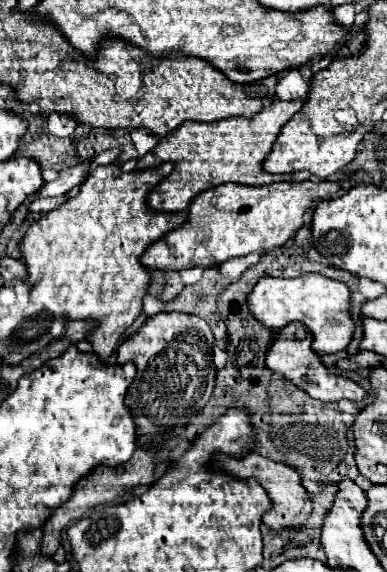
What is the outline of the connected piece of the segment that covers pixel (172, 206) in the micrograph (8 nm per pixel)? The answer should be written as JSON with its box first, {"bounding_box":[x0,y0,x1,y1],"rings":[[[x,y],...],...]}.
{"bounding_box":[136,100,304,212],"rings":[[[274,100],[270,108],[260,110],[252,118],[232,116],[218,122],[184,122],[172,134],[164,136],[156,148],[152,148],[146,156],[142,156],[136,168],[156,168],[164,162],[176,162],[174,172],[164,178],[150,194],[148,204],[156,212],[186,212],[190,202],[204,190],[214,188],[224,182],[236,184],[272,184],[282,180],[292,180],[294,174],[270,174],[264,172],[262,164],[270,154],[274,140],[278,138],[282,126],[302,108],[304,100]]]}

